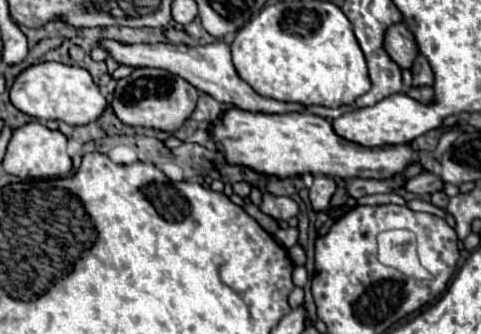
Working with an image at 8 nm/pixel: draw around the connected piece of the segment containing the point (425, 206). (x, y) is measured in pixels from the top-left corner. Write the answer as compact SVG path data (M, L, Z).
M413 199L409 201L407 203L407 206L415 212L426 212L426 213L436 215L443 219L444 219L444 213L445 213L445 218L447 215L446 210L444 212L443 209L440 209L431 203L426 203L426 202L424 203L424 201L419 200L419 199Z

